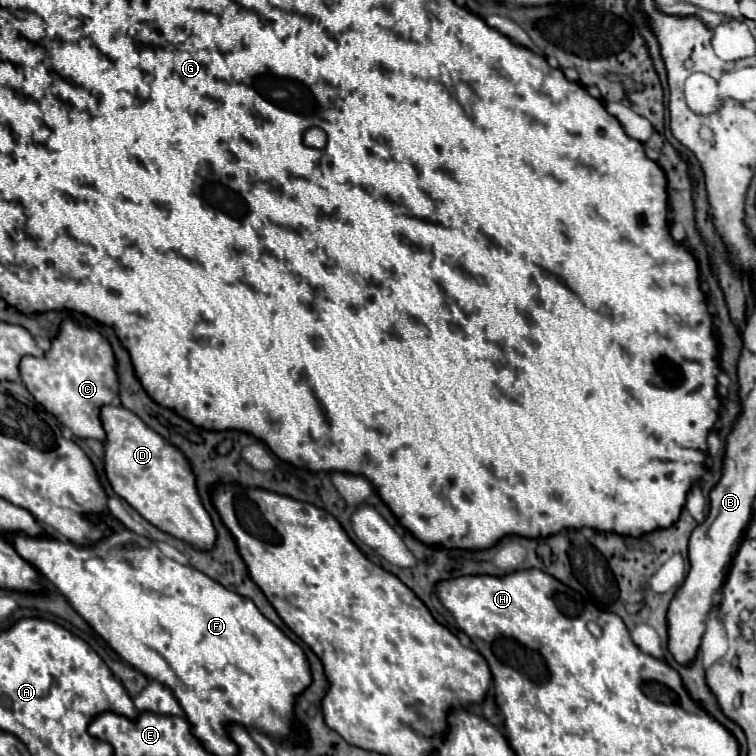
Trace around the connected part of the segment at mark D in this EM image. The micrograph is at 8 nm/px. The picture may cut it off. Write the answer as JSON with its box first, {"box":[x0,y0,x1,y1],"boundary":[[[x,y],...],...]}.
{"box":[100,405,216,549],"boundary":[[[122,405],[100,407],[100,421],[106,431],[106,477],[114,493],[126,499],[146,521],[150,521],[160,531],[188,541],[196,549],[210,549],[214,545],[216,531],[198,497],[194,475],[186,457]]]}

